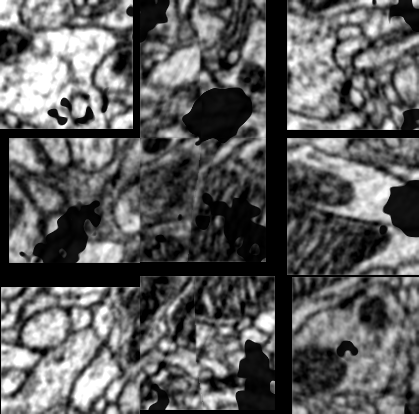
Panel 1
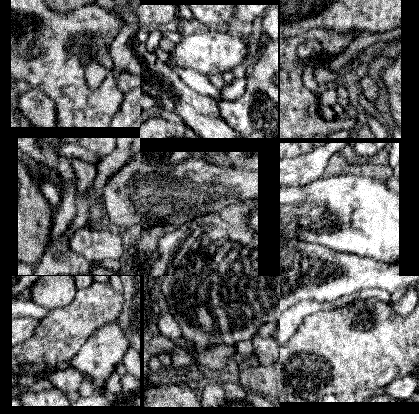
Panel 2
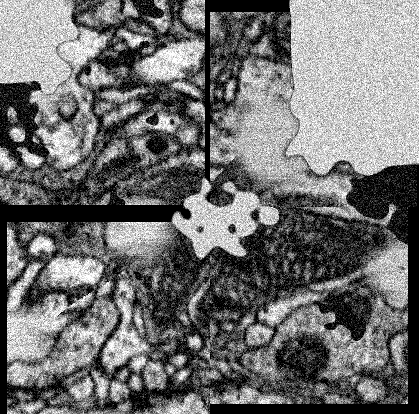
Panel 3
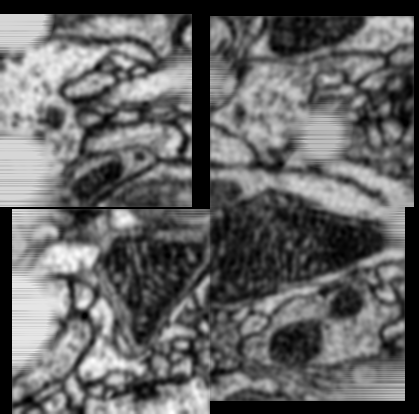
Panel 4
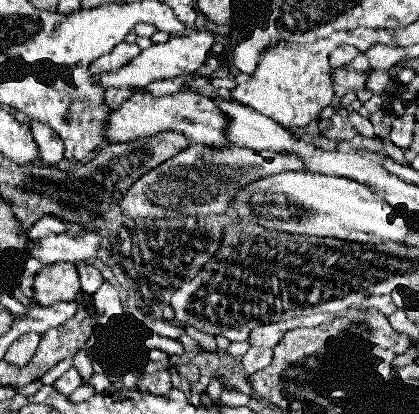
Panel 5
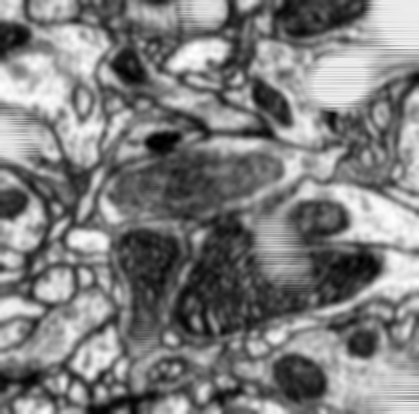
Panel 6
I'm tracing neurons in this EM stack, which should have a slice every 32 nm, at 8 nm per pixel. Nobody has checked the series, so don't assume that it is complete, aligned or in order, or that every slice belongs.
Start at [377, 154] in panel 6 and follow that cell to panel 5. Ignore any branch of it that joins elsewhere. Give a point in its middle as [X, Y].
[380, 122]

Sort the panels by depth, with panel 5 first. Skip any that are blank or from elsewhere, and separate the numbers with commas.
5, 4, 3, 1, 6, 2

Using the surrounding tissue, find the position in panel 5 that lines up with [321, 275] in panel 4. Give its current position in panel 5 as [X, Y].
[328, 303]

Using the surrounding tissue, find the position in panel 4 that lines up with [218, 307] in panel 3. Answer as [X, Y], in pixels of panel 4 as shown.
[217, 301]

